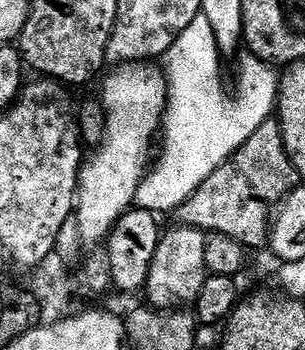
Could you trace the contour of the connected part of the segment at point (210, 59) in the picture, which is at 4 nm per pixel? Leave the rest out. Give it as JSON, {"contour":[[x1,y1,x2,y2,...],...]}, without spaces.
{"contour":[[212,43,210,49,194,49,194,65,180,65,178,81,167,88,167,108,162,120,163,128,170,129,168,145,156,167,139,183,134,194,135,208,155,215,176,211,271,118,279,92,277,70,249,53,239,61,238,85,232,97,222,79,221,55]]}

